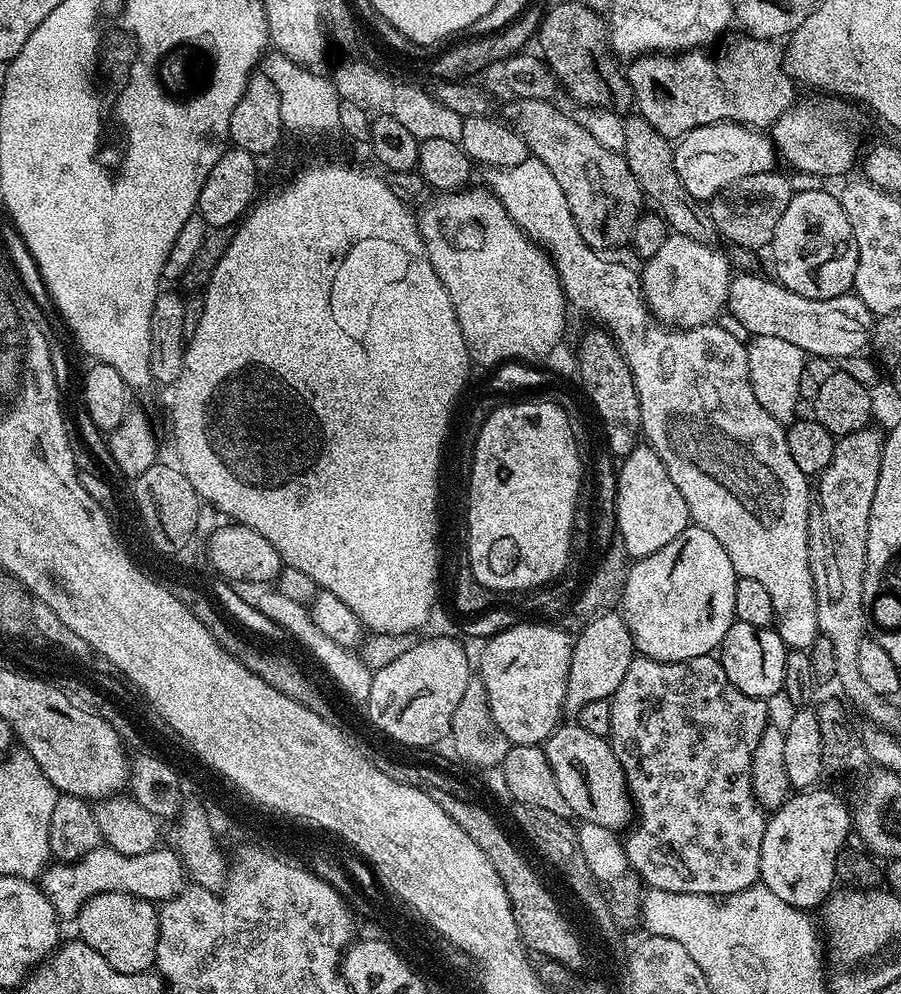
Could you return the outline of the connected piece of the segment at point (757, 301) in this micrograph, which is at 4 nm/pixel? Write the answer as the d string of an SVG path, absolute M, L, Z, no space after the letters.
M744 270L733 275L727 311L753 337L782 338L812 356L825 356L833 362L846 355L863 353L872 339L874 317L870 309L855 294L835 296L829 300L806 298L794 294L775 278L767 280L755 276L755 271Z

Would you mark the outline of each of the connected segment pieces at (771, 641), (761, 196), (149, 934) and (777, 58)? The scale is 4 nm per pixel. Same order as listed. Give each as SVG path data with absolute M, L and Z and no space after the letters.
M736 620L719 646L718 659L726 670L726 678L730 678L730 682L734 682L742 694L767 701L768 696L779 697L784 691L788 651L775 627L750 626Z
M780 170L763 172L748 176L739 180L730 188L724 188L711 200L707 201L706 207L712 215L712 221L717 233L729 240L729 245L738 248L757 250L767 249L774 238L774 230L778 226L778 218L790 206L794 195L794 187Z
M103 892L85 902L74 924L80 931L77 932L79 939L98 950L98 954L122 974L146 972L156 963L160 914L153 901L125 892Z
M740 34L737 40L732 40L716 57L712 57L708 50L689 50L686 52L677 52L675 54L649 54L647 56L637 56L631 61L632 64L626 68L626 80L632 83L632 96L636 99L635 111L646 122L650 122L650 126L654 126L654 130L658 130L658 134L669 138L679 138L685 136L690 130L694 130L698 126L706 126L707 124L721 124L722 121L728 120L731 124L747 124L749 128L759 128L761 130L771 129L772 124L791 104L796 103L798 99L797 81L788 75L787 68L784 67L784 53L781 45L775 40L759 40L747 34Z

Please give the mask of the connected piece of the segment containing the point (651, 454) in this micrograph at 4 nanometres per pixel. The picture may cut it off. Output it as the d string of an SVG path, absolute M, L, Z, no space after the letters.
M638 446L623 457L616 477L616 526L629 557L639 558L662 550L666 542L678 538L690 526L686 498L678 494L678 486L670 482L662 458L652 448Z

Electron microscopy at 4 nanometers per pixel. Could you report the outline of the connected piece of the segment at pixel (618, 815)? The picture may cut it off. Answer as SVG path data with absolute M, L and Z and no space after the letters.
M564 722L544 741L542 747L558 782L558 789L562 790L571 815L577 816L577 821L613 830L627 829L633 823L634 805L628 793L628 783L611 743L605 737L582 730L579 722Z

